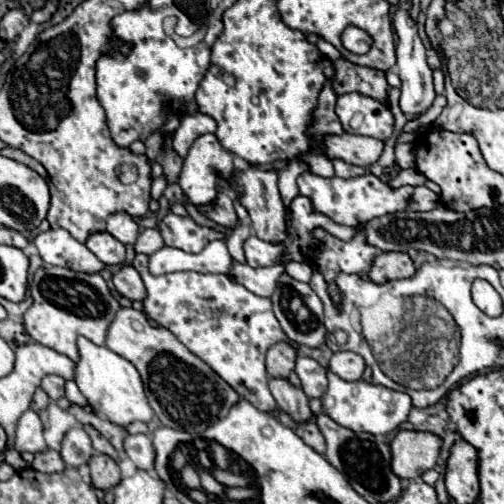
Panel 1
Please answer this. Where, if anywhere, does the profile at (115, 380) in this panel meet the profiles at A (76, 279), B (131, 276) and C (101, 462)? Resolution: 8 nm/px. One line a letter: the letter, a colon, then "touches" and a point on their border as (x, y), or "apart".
A: touches (90, 341)
B: apart
C: apart

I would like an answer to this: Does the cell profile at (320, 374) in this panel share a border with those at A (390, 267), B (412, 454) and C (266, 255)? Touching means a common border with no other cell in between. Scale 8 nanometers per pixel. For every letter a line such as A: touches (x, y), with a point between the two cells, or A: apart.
A: apart
B: apart
C: apart

